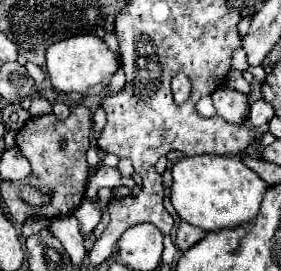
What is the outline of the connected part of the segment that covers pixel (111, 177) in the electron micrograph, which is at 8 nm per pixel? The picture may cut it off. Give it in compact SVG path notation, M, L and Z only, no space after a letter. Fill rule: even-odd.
M101 166L91 178L89 178L89 184L87 184L87 196L93 196L97 194L99 188L117 188L117 186L125 186L132 189L135 186L135 182L132 178L128 178L119 174L115 168L107 168L107 166Z

